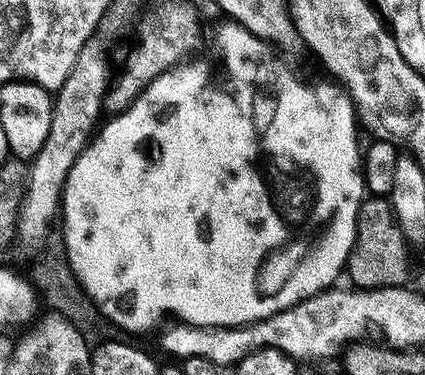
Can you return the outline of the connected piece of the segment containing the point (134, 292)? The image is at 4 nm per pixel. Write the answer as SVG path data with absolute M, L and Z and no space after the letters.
M224 21L224 24L216 31L212 43L216 46L218 54L224 58L224 63L229 67L228 75L236 79L236 92L231 95L228 91L223 91L220 87L212 87L212 71L208 68L208 63L204 59L196 59L193 63L189 61L181 62L179 65L164 71L152 82L141 95L129 105L125 111L113 114L108 124L101 126L88 140L88 146L83 153L76 158L74 165L68 174L68 180L64 186L64 197L62 200L62 219L64 215L64 247L63 254L67 255L68 263L72 266L72 272L76 274L76 280L84 288L84 294L92 300L95 310L100 311L116 327L121 327L124 331L146 331L154 326L163 315L172 314L173 320L181 323L193 323L196 327L243 327L246 323L256 323L260 319L270 317L282 309L292 307L302 299L308 299L312 295L317 295L319 291L327 291L333 286L332 283L339 275L345 274L348 266L348 258L352 252L352 246L356 240L356 222L358 221L358 209L366 198L366 188L364 186L364 164L362 162L362 142L356 136L358 132L358 120L356 109L352 106L352 100L348 98L343 90L335 86L328 87L324 91L324 96L320 96L306 80L300 79L296 71L279 55L277 48L267 39L260 39L254 33L250 33L240 23Z

